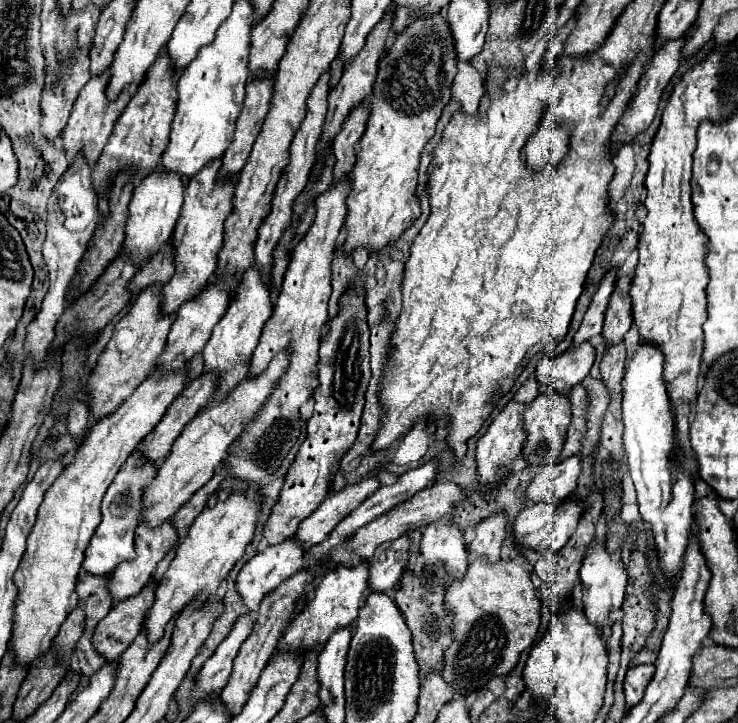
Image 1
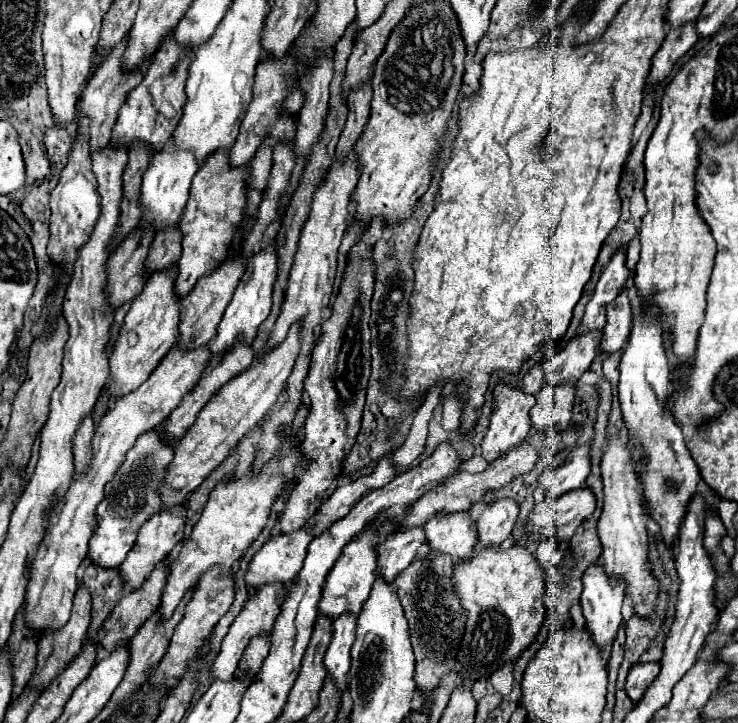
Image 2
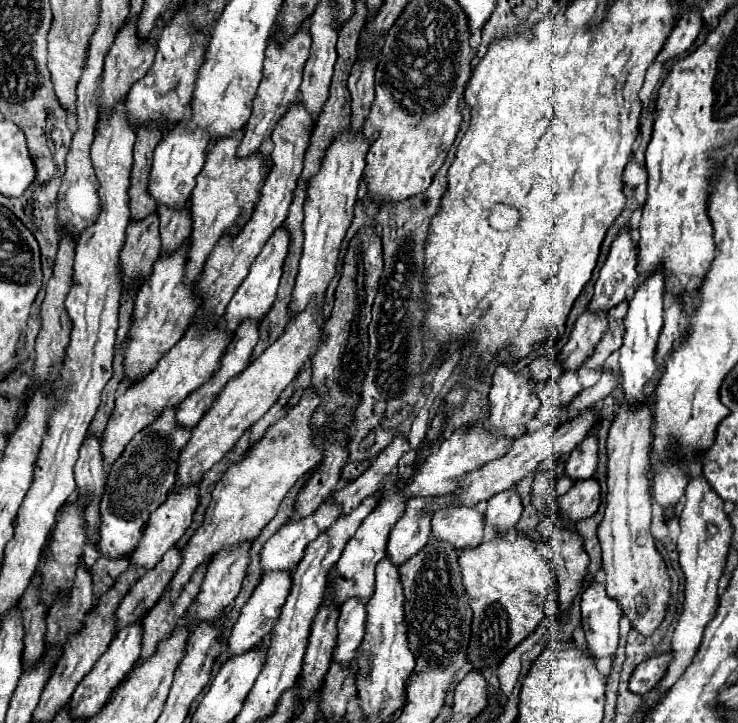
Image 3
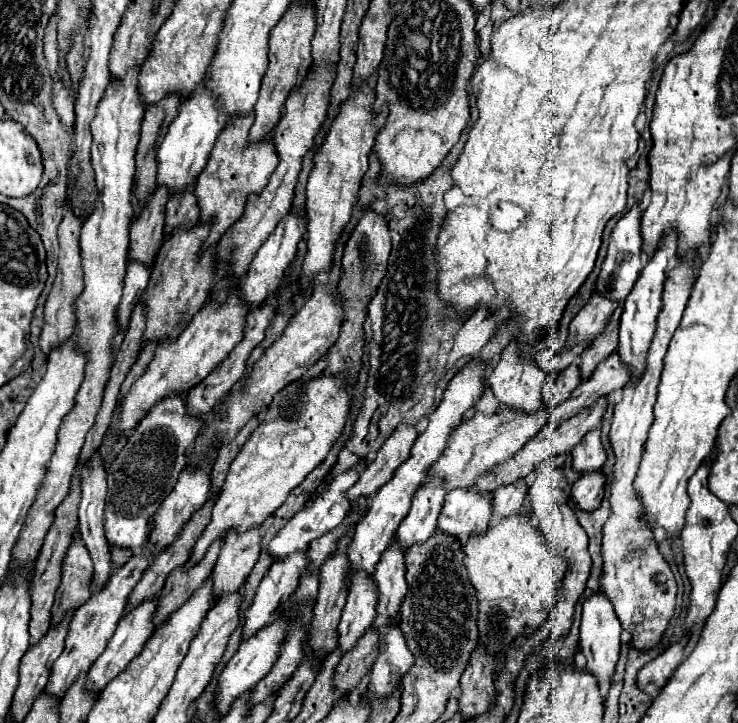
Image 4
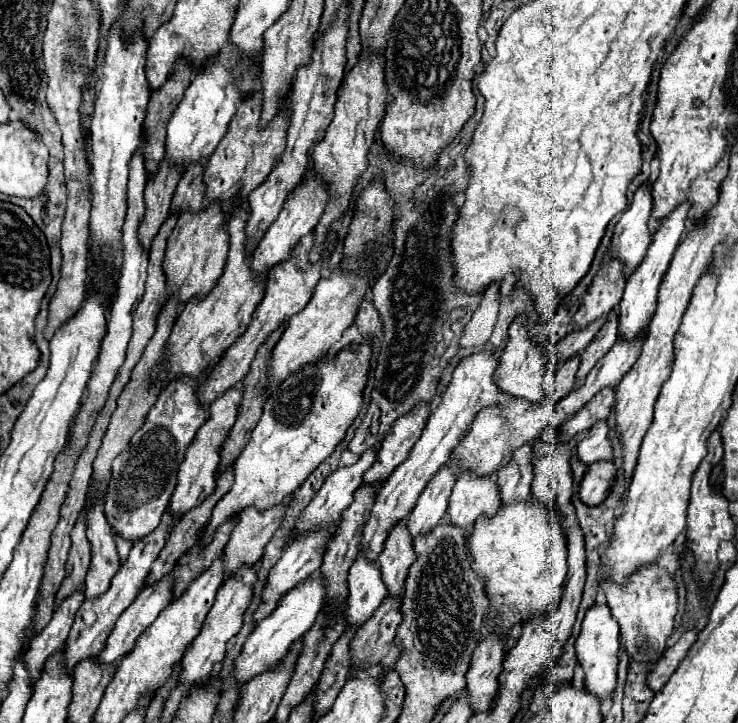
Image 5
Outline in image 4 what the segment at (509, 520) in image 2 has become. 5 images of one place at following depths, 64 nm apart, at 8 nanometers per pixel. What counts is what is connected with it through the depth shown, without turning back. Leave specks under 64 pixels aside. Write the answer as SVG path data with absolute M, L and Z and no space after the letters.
M518 478L512 484L500 486L494 492L494 500L496 500L496 508L494 508L494 518L504 518L512 512L518 512L524 504L524 498L528 494L528 482L526 478Z

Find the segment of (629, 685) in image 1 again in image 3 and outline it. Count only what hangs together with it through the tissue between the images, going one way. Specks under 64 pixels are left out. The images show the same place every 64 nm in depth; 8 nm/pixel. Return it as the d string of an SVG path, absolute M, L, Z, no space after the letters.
M672 652L658 654L654 658L644 660L644 664L636 666L636 670L630 678L630 690L634 694L642 694L642 696L656 690L656 684L660 684L660 680L666 676L670 662L672 662Z

